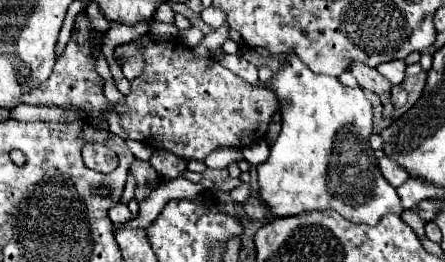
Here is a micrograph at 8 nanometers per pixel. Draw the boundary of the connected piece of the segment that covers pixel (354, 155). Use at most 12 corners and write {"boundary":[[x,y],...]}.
{"boundary":[[294,53],[272,77],[282,131],[258,167],[274,219],[404,211],[360,87]]}

